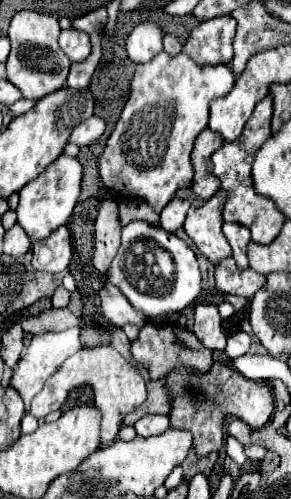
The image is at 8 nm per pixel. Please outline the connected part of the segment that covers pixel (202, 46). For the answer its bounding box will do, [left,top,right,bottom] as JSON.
[186,16,236,66]

